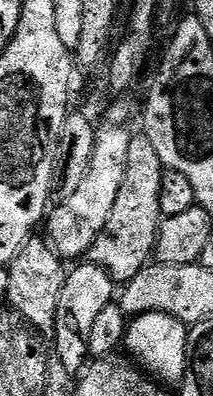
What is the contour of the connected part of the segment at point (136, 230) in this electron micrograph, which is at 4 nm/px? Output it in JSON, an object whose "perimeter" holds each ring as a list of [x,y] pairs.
{"perimeter":[[[144,132],[135,133],[128,144],[128,168],[124,171],[124,184],[120,184],[120,193],[116,195],[112,216],[108,216],[104,232],[100,232],[88,255],[89,261],[104,268],[115,283],[130,282],[147,266],[154,254],[154,245],[158,242],[158,225],[163,220],[160,212],[160,180],[163,169],[152,140],[148,140]]]}

